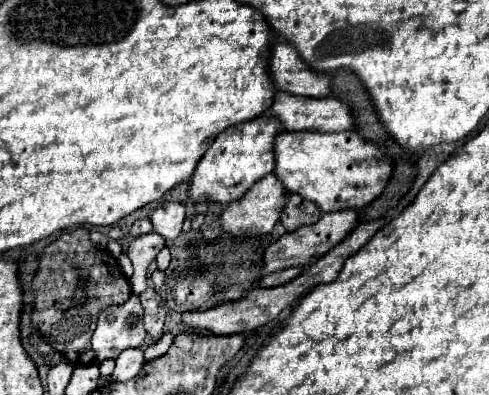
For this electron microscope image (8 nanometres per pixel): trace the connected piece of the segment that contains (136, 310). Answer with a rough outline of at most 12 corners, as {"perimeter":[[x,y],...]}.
{"perimeter":[[138,295],[100,311],[96,363],[141,347],[147,335]]}

